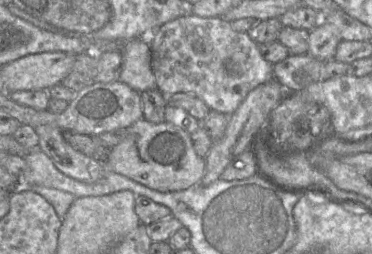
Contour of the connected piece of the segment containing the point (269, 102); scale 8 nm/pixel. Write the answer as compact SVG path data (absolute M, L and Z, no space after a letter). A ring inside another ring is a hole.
M275 78L265 82L250 91L239 107L228 117L225 133L220 140L212 143L205 156L205 172L201 179L202 185L209 185L221 177L222 172L229 162L237 155L246 151L255 133L267 124L272 110L289 93Z

